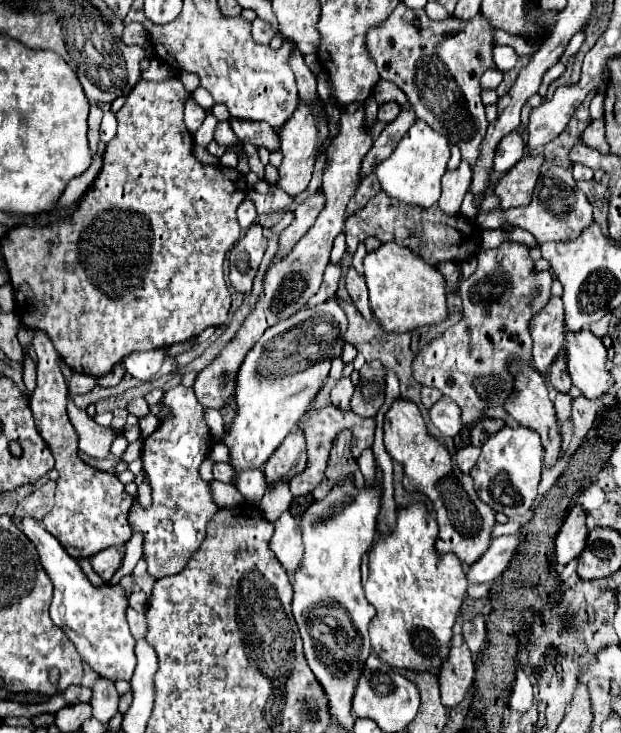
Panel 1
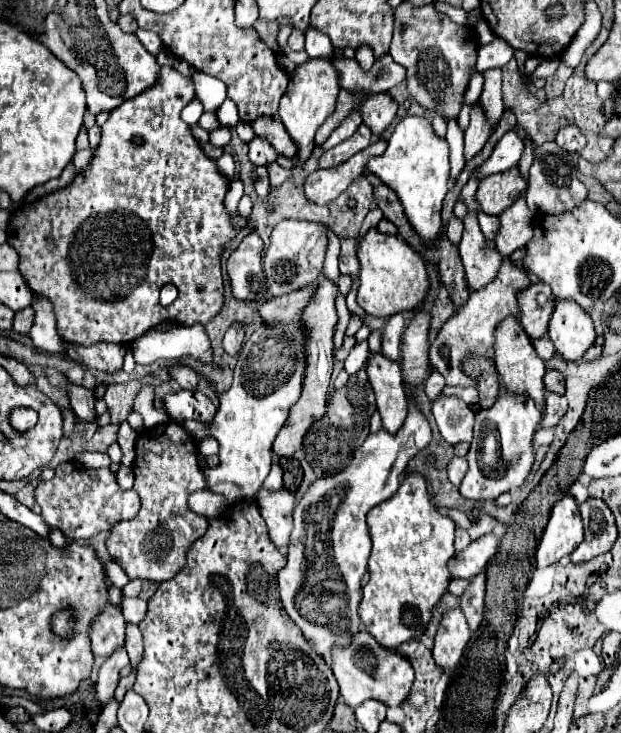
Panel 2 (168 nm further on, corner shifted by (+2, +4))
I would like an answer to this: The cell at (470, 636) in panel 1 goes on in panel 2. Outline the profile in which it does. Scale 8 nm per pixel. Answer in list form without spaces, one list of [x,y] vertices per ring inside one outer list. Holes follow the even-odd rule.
[[[481,571],[479,575],[475,575],[465,593],[459,597],[459,603],[463,607],[463,613],[467,615],[467,623],[471,627],[471,631],[475,631],[481,623],[483,617],[483,597],[485,597],[485,571]]]

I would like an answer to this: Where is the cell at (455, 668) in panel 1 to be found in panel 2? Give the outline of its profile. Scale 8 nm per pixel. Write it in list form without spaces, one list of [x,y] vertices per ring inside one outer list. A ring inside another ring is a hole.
[[[451,609],[443,615],[437,635],[435,635],[435,647],[433,647],[433,659],[443,671],[453,671],[459,665],[459,659],[465,651],[465,645],[471,637],[467,619],[463,611]]]

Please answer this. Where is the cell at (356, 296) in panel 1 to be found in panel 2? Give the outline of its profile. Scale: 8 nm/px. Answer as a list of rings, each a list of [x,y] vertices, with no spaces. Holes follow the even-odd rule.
[[[345,237],[341,239],[341,255],[339,255],[339,269],[345,275],[357,277],[359,275],[359,259],[357,259],[357,239]]]

